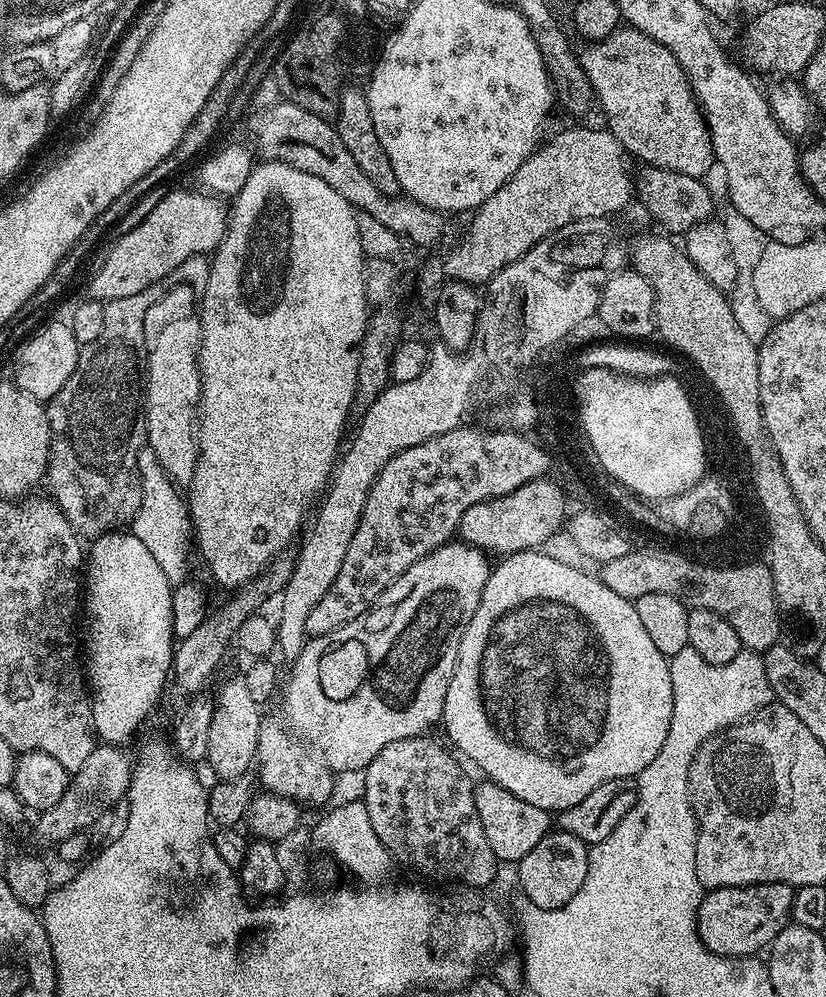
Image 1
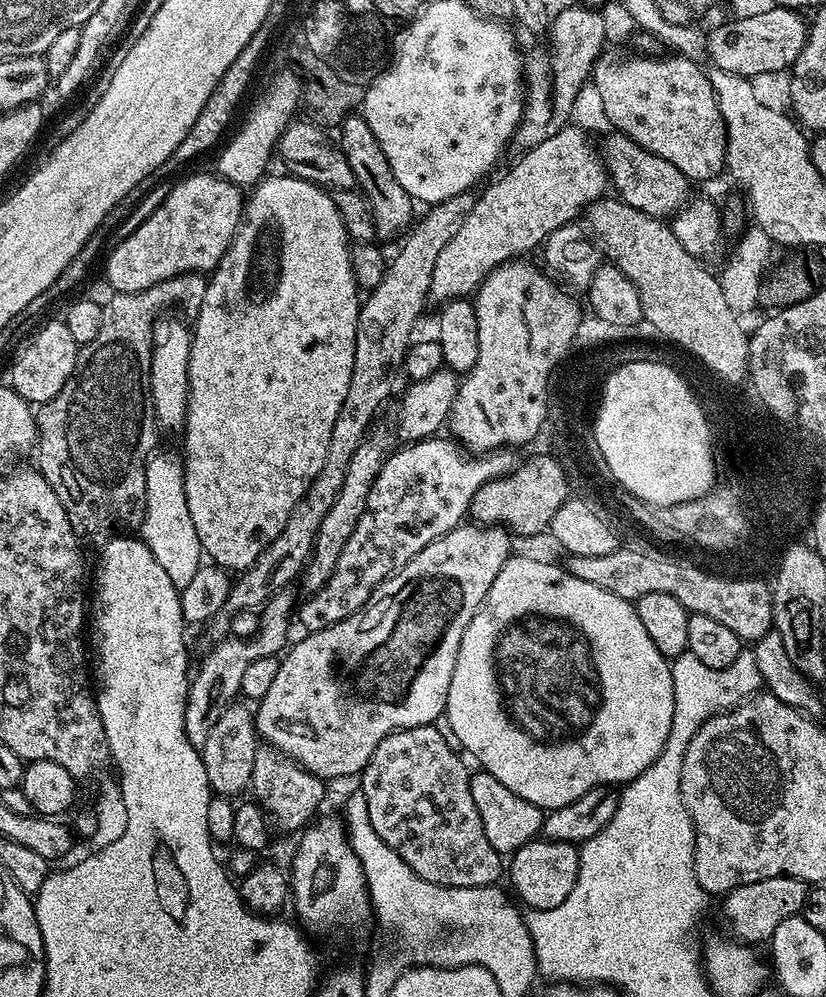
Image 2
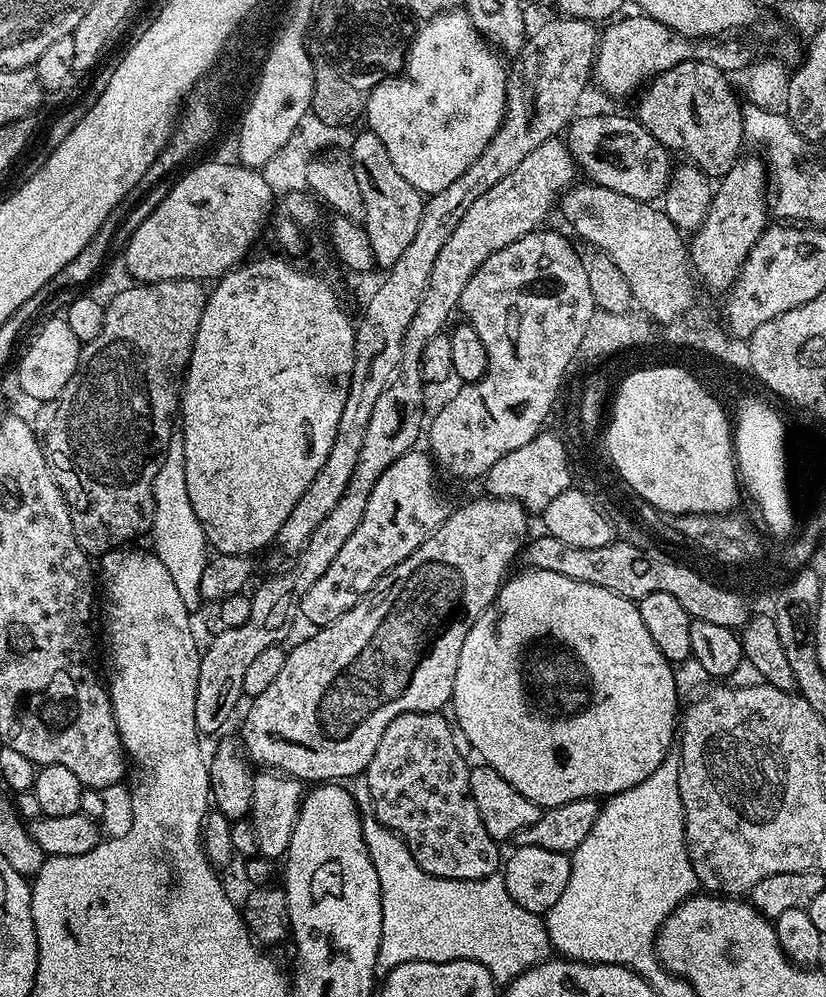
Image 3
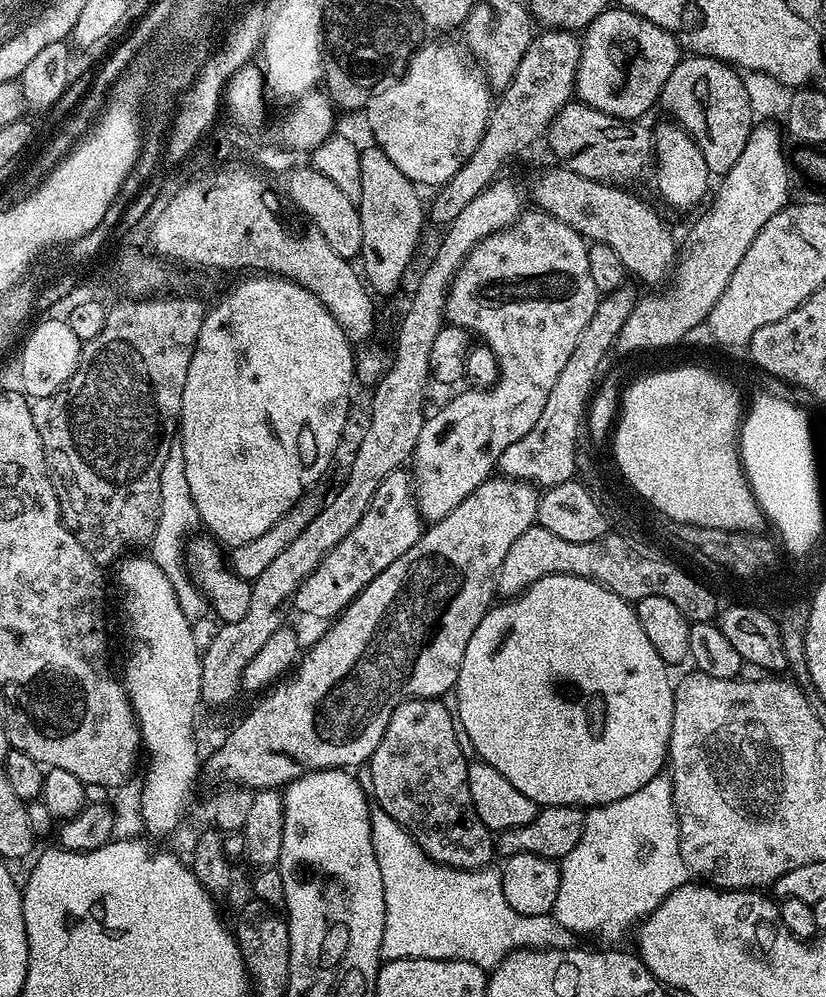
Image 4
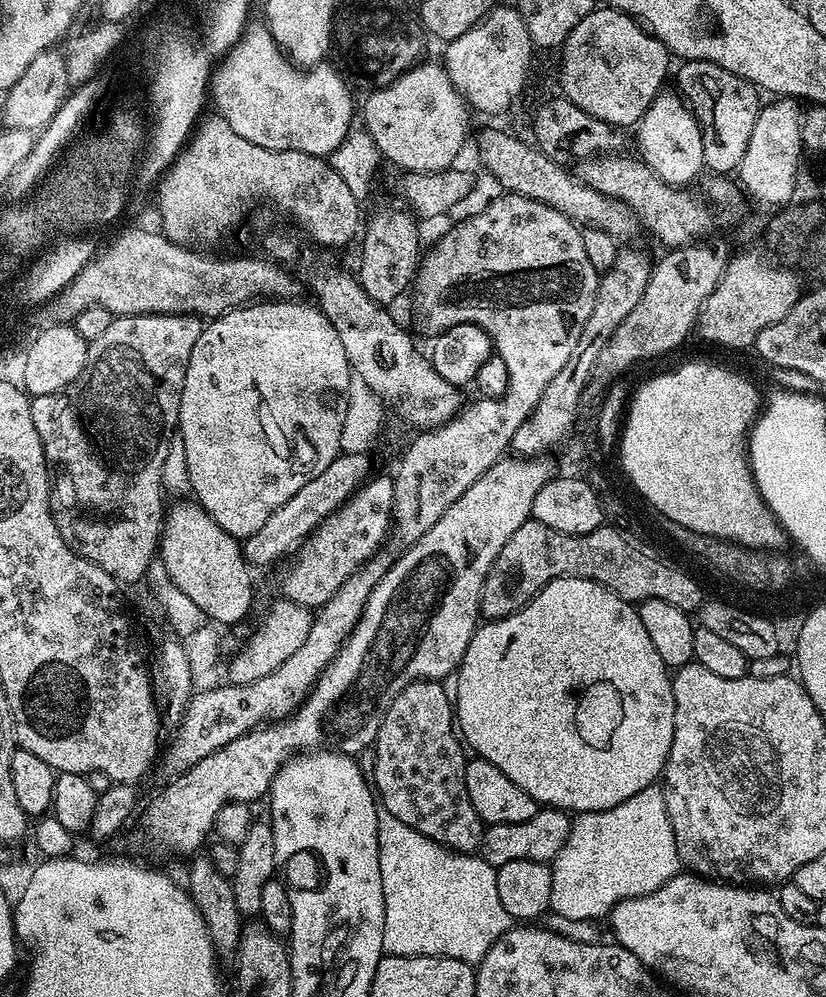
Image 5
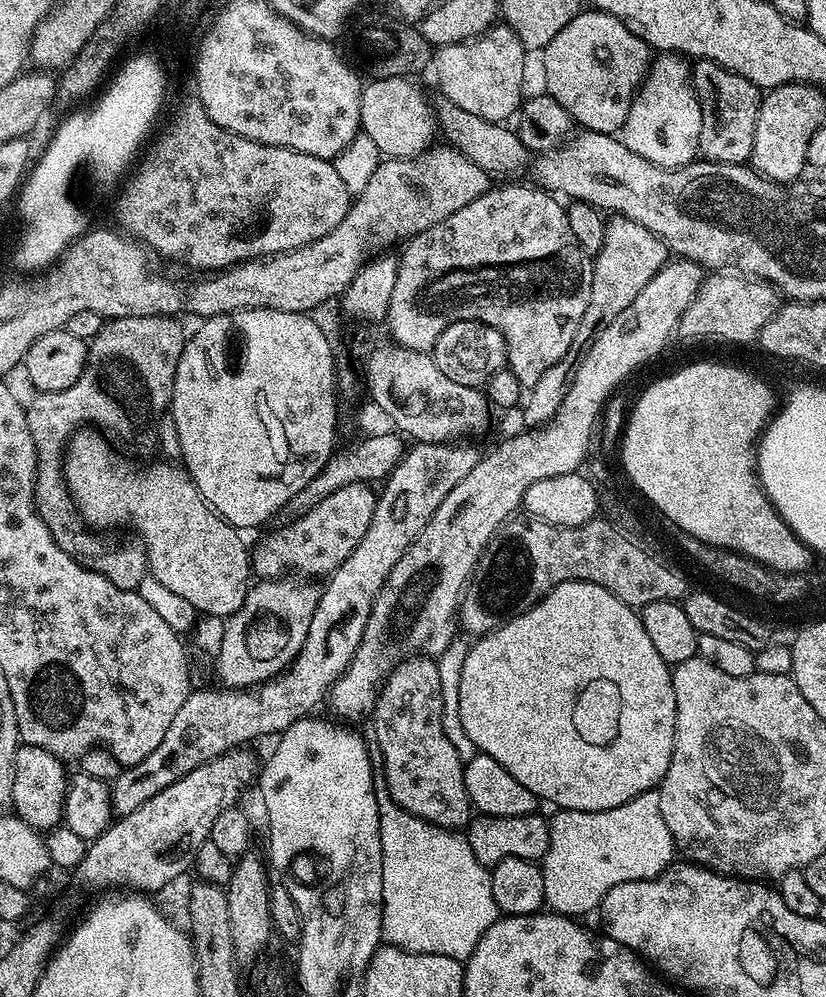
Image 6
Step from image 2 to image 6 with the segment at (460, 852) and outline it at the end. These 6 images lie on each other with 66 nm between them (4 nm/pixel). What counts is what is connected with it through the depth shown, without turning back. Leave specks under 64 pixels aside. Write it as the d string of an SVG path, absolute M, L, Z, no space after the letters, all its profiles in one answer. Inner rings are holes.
M411 656L398 665L380 689L370 723L376 727L376 744L380 747L380 760L384 763L386 795L392 803L428 824L449 830L467 829L474 816L470 798L464 785L465 761L454 750L453 743L444 733L444 703L436 660L425 656Z

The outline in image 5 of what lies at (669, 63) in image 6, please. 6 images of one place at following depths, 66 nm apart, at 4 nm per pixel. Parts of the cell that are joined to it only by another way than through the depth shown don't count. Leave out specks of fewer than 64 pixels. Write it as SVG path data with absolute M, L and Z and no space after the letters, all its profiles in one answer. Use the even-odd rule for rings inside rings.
M661 91L657 95L652 104L649 105L640 123L635 125L636 140L640 143L642 159L645 164L649 164L653 172L660 180L664 180L667 184L677 186L688 186L697 179L699 172L705 171L704 151L702 150L702 134L700 133L700 124L696 121L696 115L692 113L691 108L684 103L683 99L675 91Z

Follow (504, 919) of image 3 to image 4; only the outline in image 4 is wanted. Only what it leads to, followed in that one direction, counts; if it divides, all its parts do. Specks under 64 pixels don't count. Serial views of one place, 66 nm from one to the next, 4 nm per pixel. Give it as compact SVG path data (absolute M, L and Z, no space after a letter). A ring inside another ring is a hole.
M373 807L370 811L370 822L372 823L372 841L374 842L374 854L378 858L378 870L382 870L382 886L386 894L386 926L382 934L382 946L380 947L381 961L390 960L413 960L414 958L426 958L427 960L469 960L474 962L479 968L491 970L501 963L513 951L520 951L523 948L560 948L570 949L579 945L577 933L566 930L551 913L546 915L520 915L512 906L506 902L506 896L502 891L502 878L499 869L489 866L474 871L462 870L461 868L451 868L434 863L429 856L418 846L418 842L386 810Z

